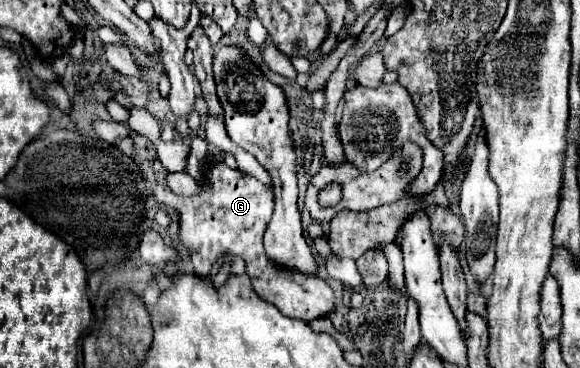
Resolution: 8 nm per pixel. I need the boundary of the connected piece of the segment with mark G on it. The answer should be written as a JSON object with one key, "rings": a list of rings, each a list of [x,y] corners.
{"rings":[[[207,158],[199,180],[201,192],[195,196],[179,196],[163,184],[153,186],[153,198],[179,214],[179,242],[189,250],[197,276],[209,276],[213,262],[221,254],[239,256],[247,264],[247,274],[261,298],[273,302],[285,316],[299,320],[331,318],[335,314],[335,294],[331,286],[313,276],[301,276],[285,268],[269,264],[263,248],[263,232],[273,214],[273,192],[269,192],[255,176],[233,170],[219,160]]]}

